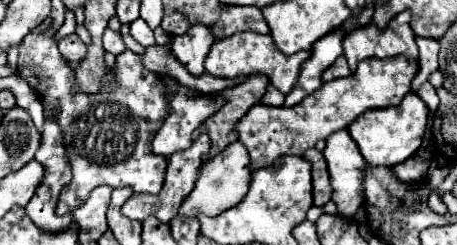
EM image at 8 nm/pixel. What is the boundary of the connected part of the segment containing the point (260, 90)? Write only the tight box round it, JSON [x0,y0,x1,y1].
[202,73,268,155]

